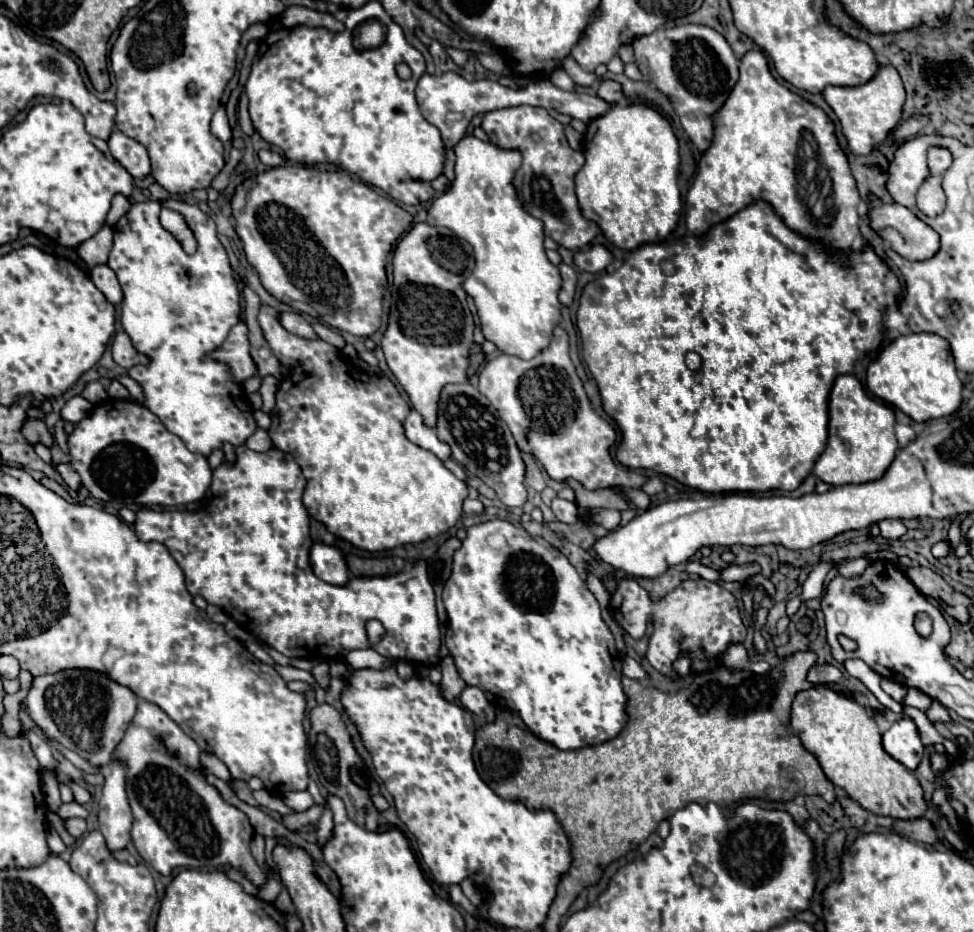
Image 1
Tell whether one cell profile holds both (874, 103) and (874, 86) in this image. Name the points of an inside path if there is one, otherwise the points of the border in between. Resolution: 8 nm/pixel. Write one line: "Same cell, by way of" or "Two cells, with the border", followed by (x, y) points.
Same cell, by way of (876, 95)

